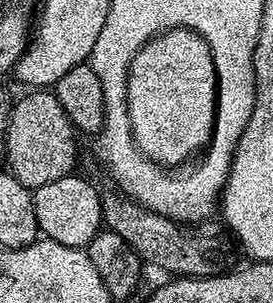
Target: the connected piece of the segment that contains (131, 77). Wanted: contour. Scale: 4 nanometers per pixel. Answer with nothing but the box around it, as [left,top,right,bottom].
[126,29,218,167]

